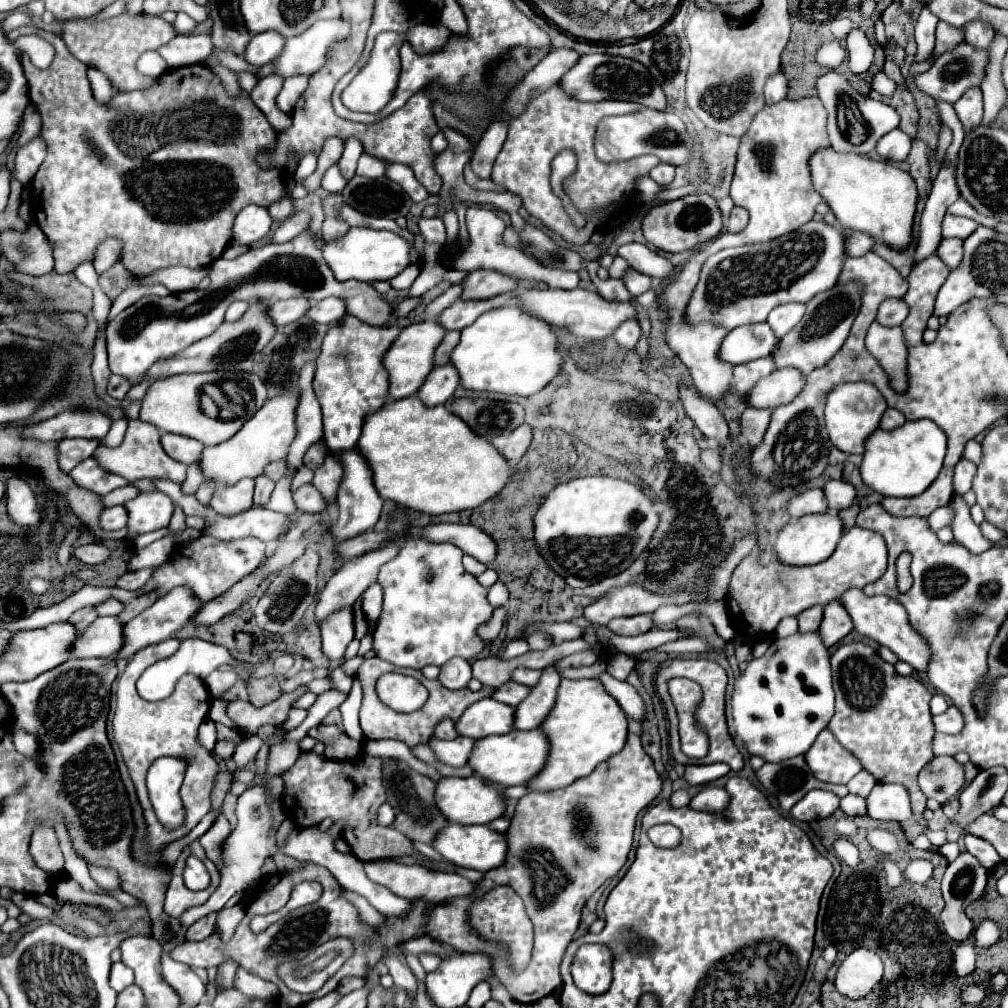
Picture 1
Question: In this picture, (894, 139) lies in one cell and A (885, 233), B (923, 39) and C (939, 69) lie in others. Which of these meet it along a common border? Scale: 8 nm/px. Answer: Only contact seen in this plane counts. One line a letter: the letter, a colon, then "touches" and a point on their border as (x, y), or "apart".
A: touches (885, 160)
B: apart
C: apart

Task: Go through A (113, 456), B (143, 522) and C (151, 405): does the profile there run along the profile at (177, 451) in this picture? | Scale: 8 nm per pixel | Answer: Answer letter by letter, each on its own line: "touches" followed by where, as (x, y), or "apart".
A: touches (168, 454)
B: apart
C: touches (185, 436)

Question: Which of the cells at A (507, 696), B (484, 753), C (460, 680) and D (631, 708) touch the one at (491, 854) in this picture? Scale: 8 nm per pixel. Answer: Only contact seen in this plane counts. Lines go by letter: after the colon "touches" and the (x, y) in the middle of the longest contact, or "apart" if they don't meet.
A: apart
B: apart
C: apart
D: apart

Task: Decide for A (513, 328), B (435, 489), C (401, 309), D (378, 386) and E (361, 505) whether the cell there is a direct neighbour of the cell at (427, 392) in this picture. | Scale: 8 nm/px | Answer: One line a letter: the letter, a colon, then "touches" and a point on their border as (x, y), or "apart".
A: touches (456, 371)
B: touches (427, 405)
C: apart
D: apart
E: apart

